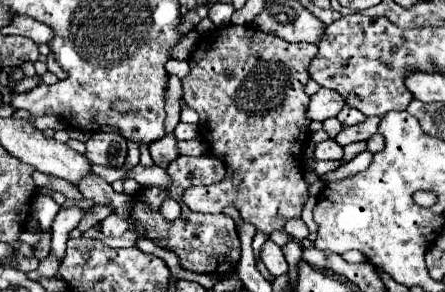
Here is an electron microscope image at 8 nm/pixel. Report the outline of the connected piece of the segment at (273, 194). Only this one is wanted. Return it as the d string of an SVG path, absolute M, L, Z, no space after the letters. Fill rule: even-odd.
M226 25L226 27L220 27L220 29L214 29L210 31L208 35L204 35L196 49L196 53L190 55L190 75L186 75L182 79L182 87L184 87L184 101L190 109L198 111L200 115L200 135L204 137L204 141L208 141L208 149L214 157L218 157L224 167L226 167L226 177L216 183L216 185L202 185L202 187L190 187L184 191L184 203L192 209L192 211L198 211L198 213L220 213L224 207L228 205L234 205L240 213L240 217L246 221L246 223L252 223L258 231L262 231L264 235L270 235L272 231L278 231L284 227L286 219L290 217L300 217L302 213L302 205L306 203L308 199L308 183L304 181L304 171L302 171L302 157L304 157L304 147L308 145L310 141L310 133L308 133L308 127L310 127L310 119L308 119L308 103L310 103L310 95L306 95L304 87L306 83L310 81L310 75L308 75L308 67L310 67L310 61L316 57L318 53L318 47L312 45L312 43L288 43L276 35L268 35L268 33L262 33L250 25ZM234 175L240 177L240 183L234 185Z

